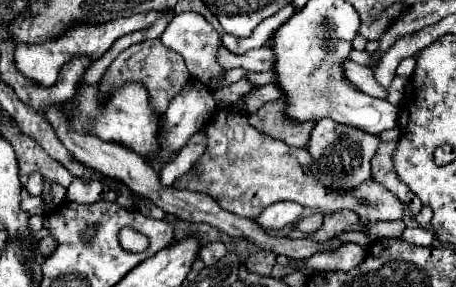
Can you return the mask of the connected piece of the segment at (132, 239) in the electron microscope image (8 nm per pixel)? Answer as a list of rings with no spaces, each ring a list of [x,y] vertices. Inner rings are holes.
[[[125,227],[119,235],[119,245],[129,253],[139,253],[139,251],[145,251],[149,247],[149,239],[143,233]]]

